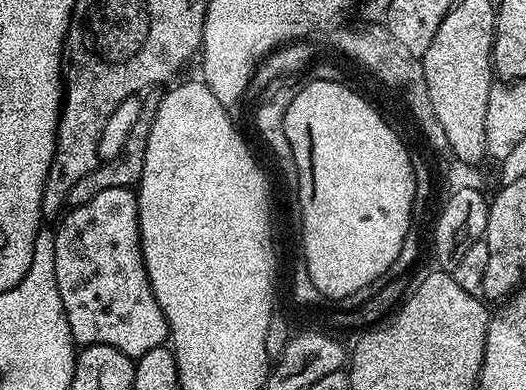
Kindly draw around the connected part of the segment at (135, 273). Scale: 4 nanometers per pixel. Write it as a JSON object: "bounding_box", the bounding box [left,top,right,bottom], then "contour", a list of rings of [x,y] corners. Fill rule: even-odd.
{"bounding_box":[55,188,169,360],"contour":[[[107,188],[99,192],[99,196],[91,196],[87,204],[72,207],[60,222],[61,227],[55,230],[55,276],[74,343],[78,347],[107,344],[119,348],[119,352],[134,360],[151,352],[151,348],[166,345],[169,325],[159,308],[159,300],[155,300],[145,258],[141,255],[136,193],[130,188]]]}

